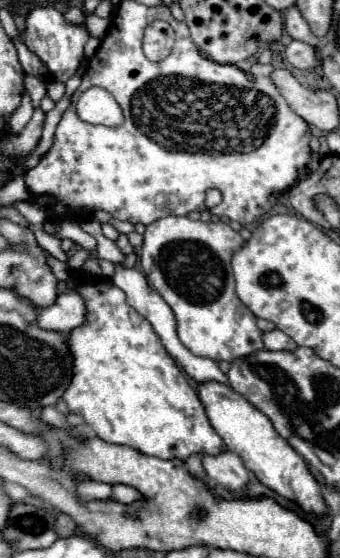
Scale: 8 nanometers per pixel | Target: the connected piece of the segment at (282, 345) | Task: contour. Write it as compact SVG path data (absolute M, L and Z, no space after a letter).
M280 329L264 331L262 341L264 341L264 347L270 351L294 351L296 349L296 343L292 343L292 339L284 335Z

